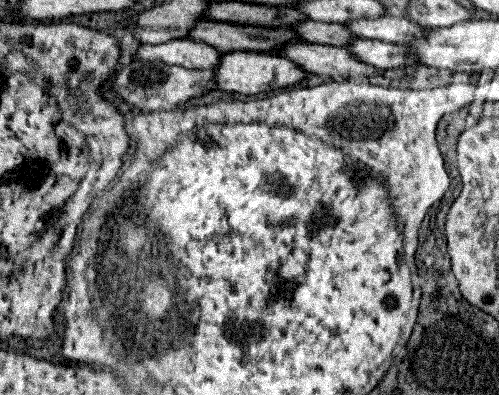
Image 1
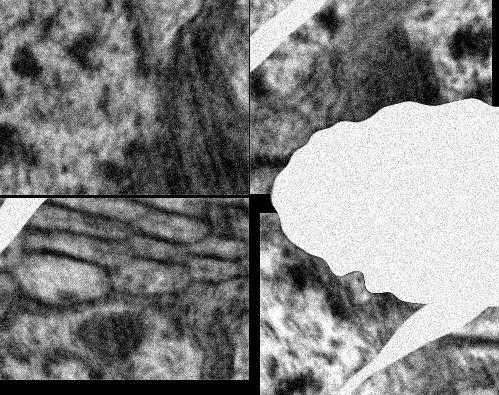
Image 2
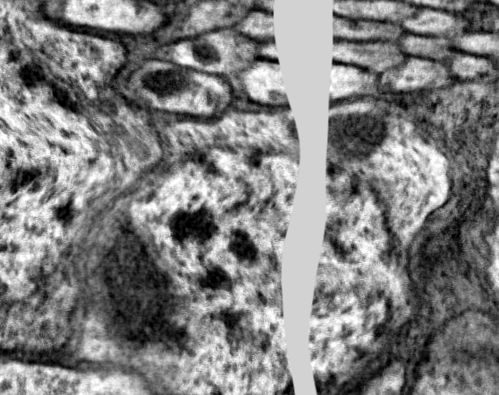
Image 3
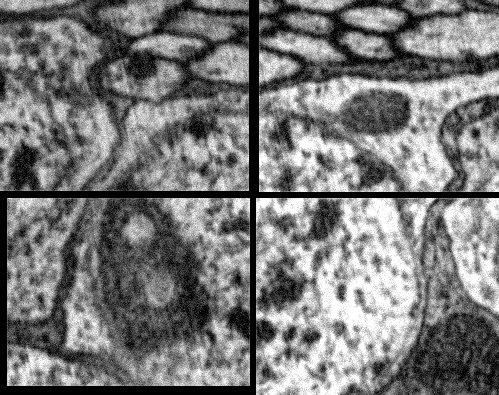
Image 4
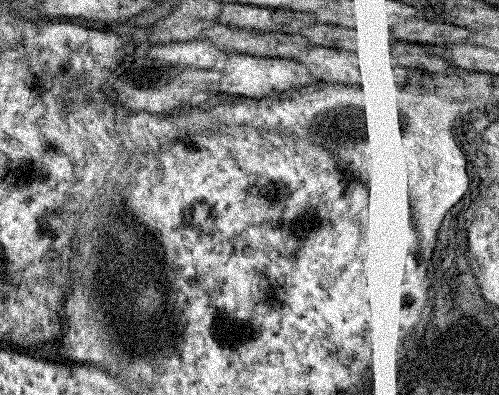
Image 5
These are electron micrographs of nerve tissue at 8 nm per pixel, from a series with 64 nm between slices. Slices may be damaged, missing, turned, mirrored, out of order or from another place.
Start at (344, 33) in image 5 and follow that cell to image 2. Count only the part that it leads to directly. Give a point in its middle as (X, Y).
(146, 247)

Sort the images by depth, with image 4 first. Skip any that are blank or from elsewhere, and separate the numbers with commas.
4, 1, 5, 2, 3

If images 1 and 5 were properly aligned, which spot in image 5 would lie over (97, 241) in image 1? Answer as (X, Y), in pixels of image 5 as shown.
(91, 241)

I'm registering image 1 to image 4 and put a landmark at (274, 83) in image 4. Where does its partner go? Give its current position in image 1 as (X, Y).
(265, 89)

